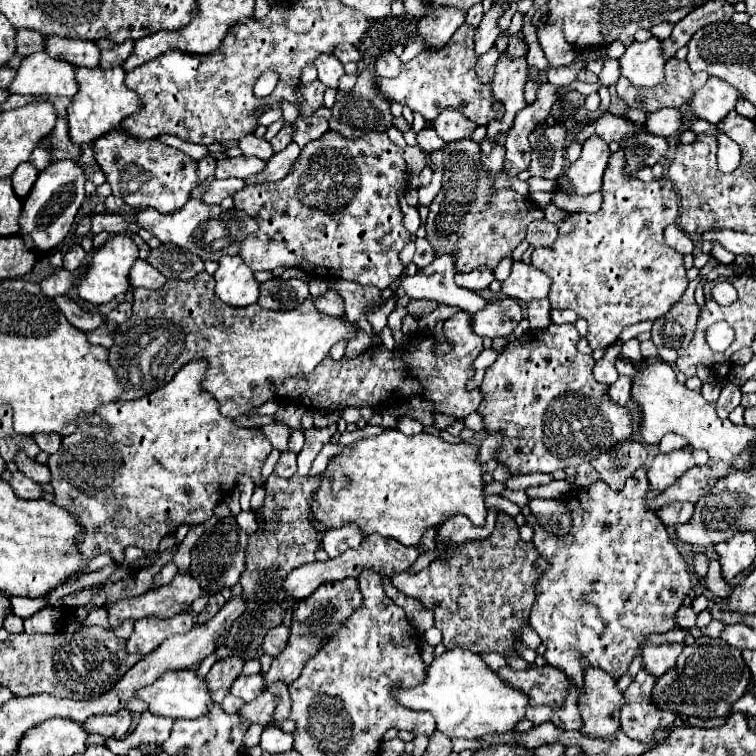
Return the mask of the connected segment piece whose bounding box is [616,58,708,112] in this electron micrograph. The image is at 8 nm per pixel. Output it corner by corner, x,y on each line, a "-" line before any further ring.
672,58
666,62
666,78
654,88
636,88
624,80
624,76
618,78
616,92
618,96
632,108
640,108
644,112
652,112
666,106
686,106
688,96
696,92
700,86
704,86
708,80
708,72
692,72
688,68
686,60

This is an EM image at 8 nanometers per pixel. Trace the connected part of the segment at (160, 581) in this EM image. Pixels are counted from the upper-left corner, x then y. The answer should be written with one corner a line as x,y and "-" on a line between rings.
169,562
168,564
166,564
162,568
162,570
154,576
153,581
155,587
158,588
160,586
170,583
176,575
177,571
178,569
173,562

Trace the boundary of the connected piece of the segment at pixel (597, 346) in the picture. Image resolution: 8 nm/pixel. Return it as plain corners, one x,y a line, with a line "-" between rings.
620,148
610,156
604,172
602,196
604,200
596,214
564,212
564,218
558,224
556,242
548,248
534,248
532,252
532,264
552,278
552,288
548,294
550,306
560,310
570,308
588,320
588,342
592,350
606,350
618,340
626,326
664,316
670,306
682,298
684,288
688,286
682,254
670,248
664,240
664,228
674,224
678,218
678,196
672,182
662,178
644,184
632,176
624,176
624,150

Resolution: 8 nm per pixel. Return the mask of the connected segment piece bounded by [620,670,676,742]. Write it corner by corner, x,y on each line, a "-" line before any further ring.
640,670
624,692
626,704
620,714
622,732
638,742
654,742
654,732
670,728
676,720
676,714
662,712
656,704
652,704
654,682
656,678
650,672

